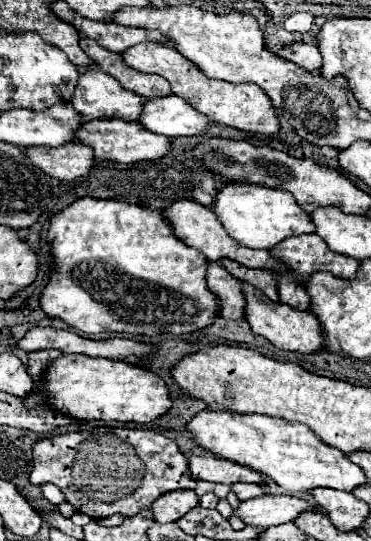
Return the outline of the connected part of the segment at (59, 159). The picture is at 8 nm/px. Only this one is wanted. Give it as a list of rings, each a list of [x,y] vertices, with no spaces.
[[[69,142],[59,148],[33,146],[33,148],[27,148],[27,158],[37,168],[41,168],[49,176],[63,182],[71,182],[75,178],[85,176],[95,164],[93,148],[81,142]]]

